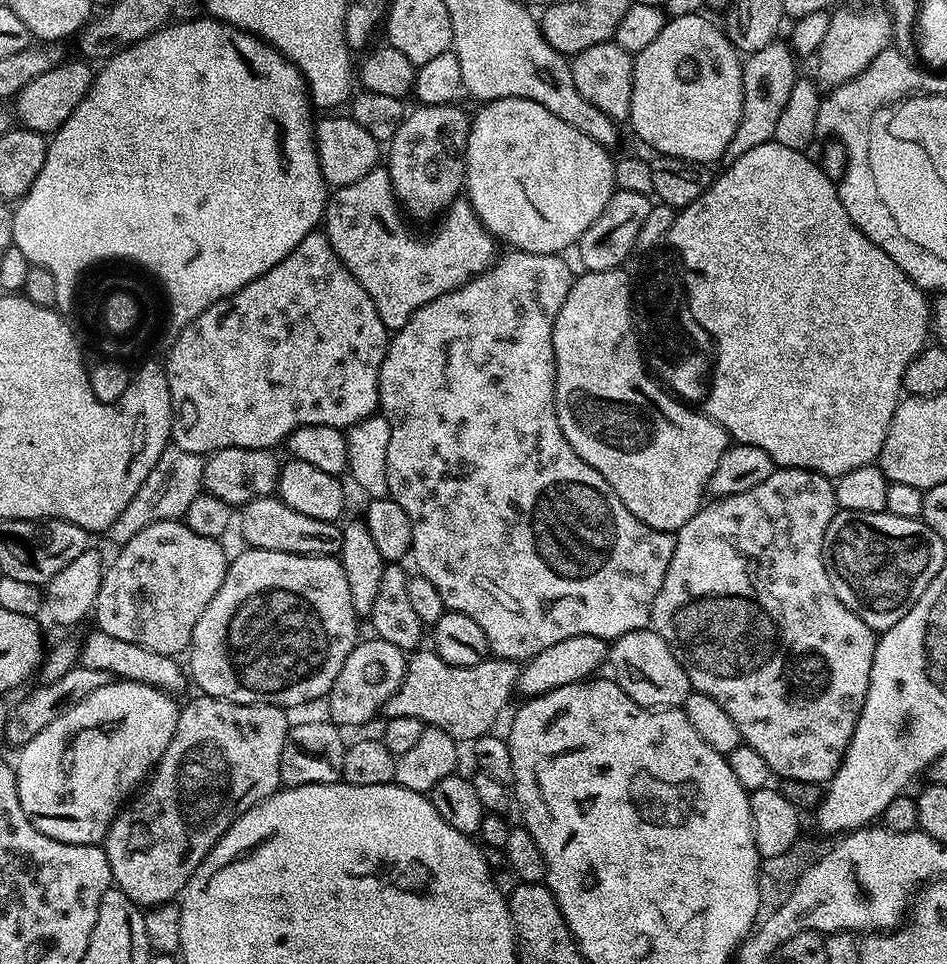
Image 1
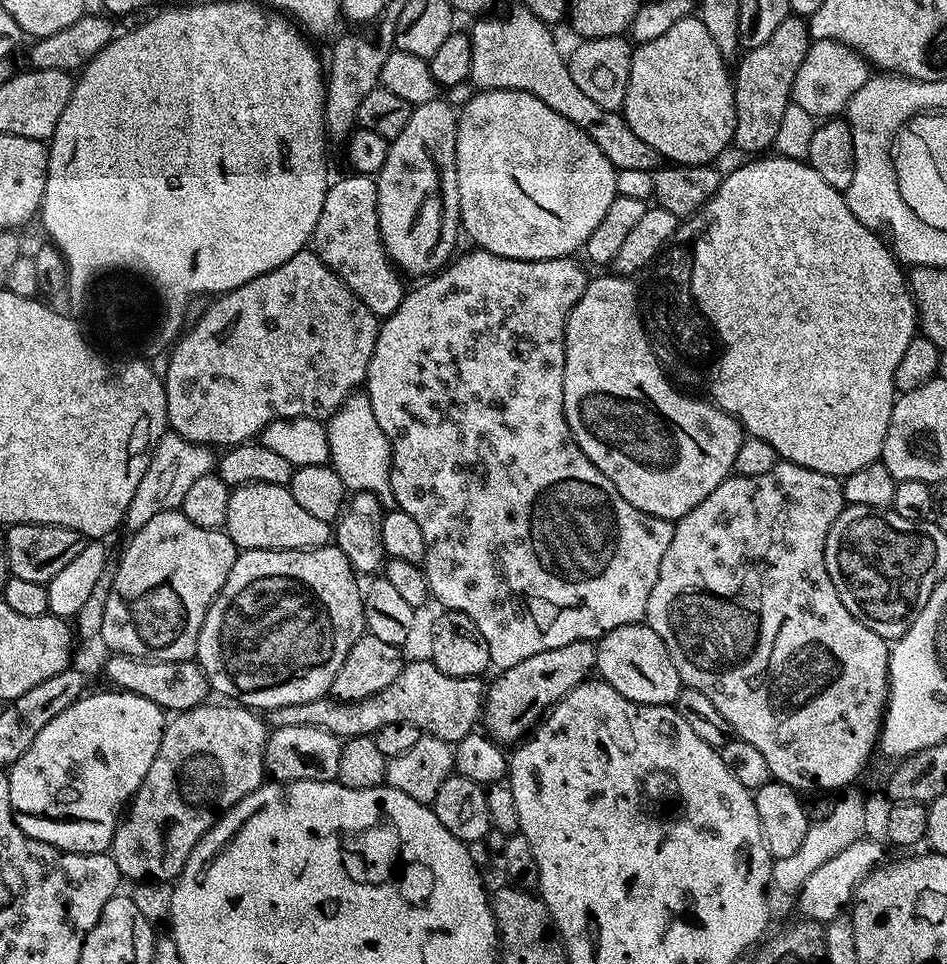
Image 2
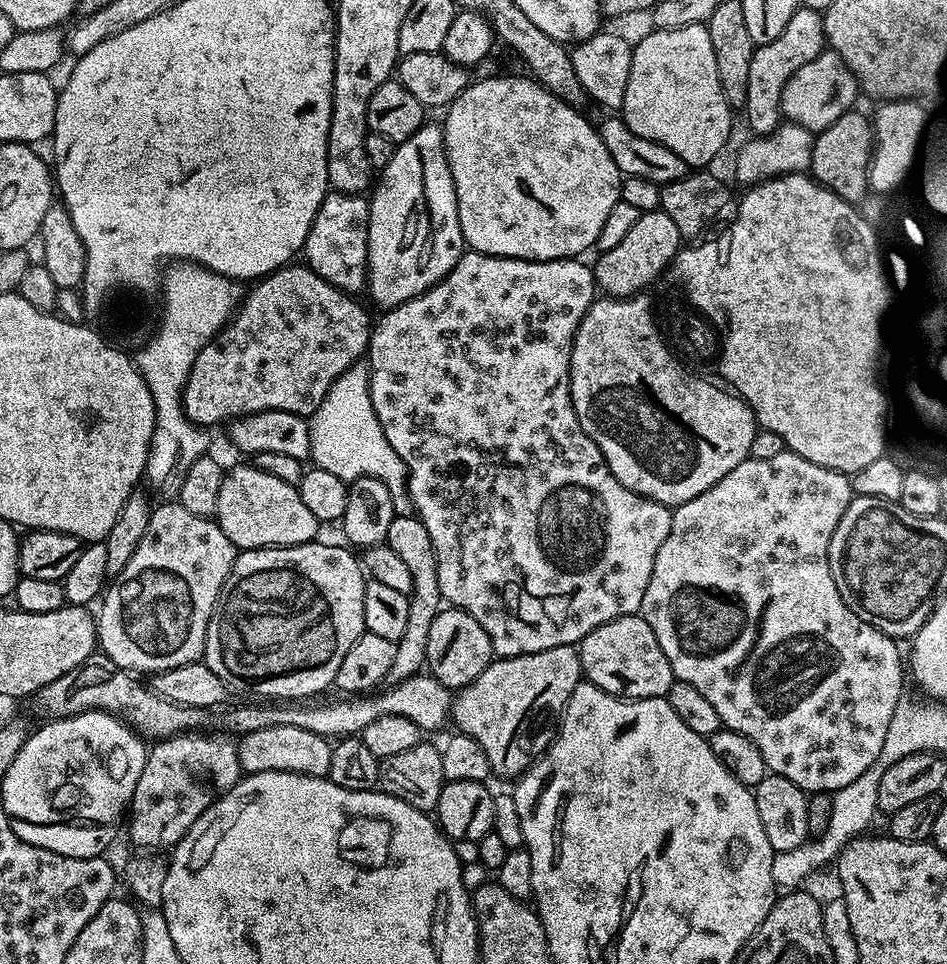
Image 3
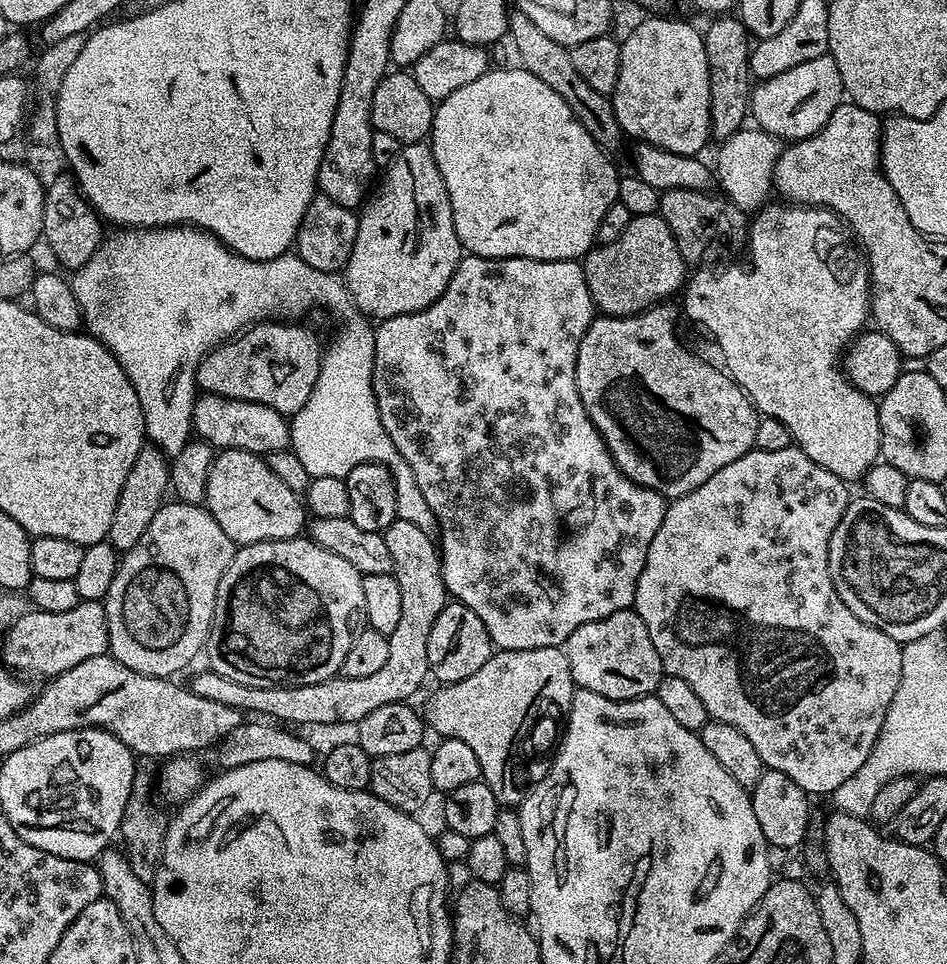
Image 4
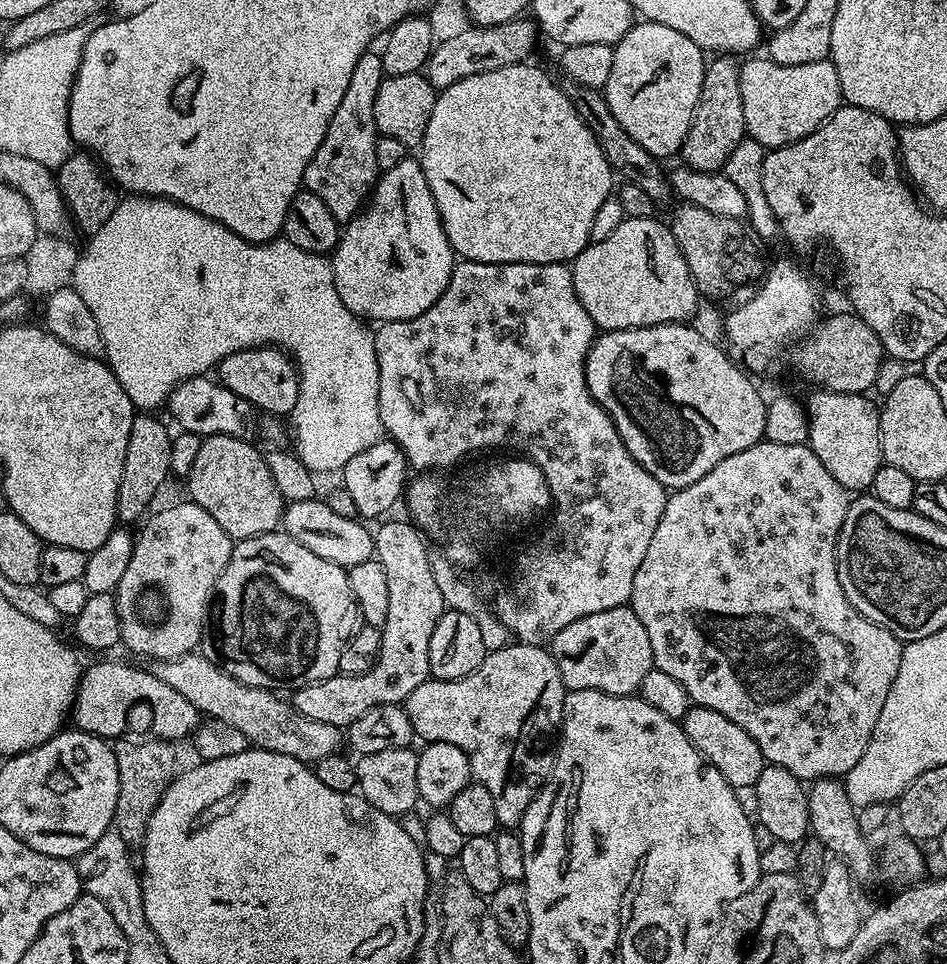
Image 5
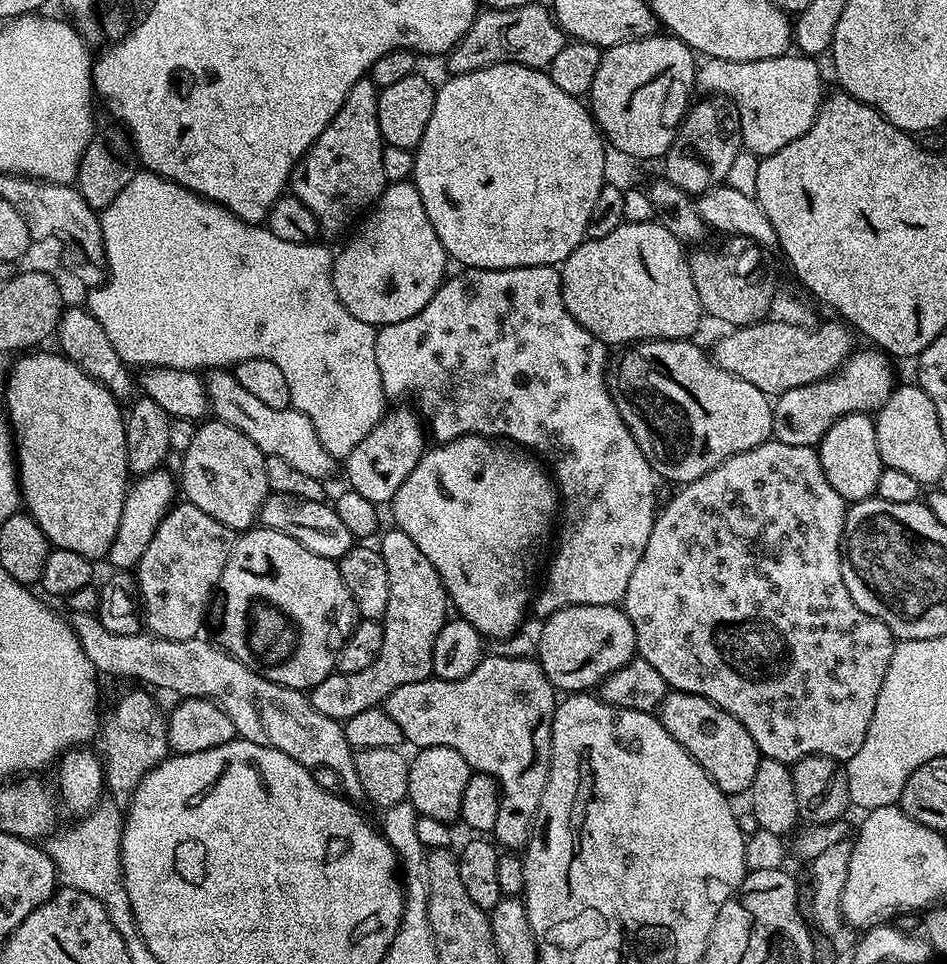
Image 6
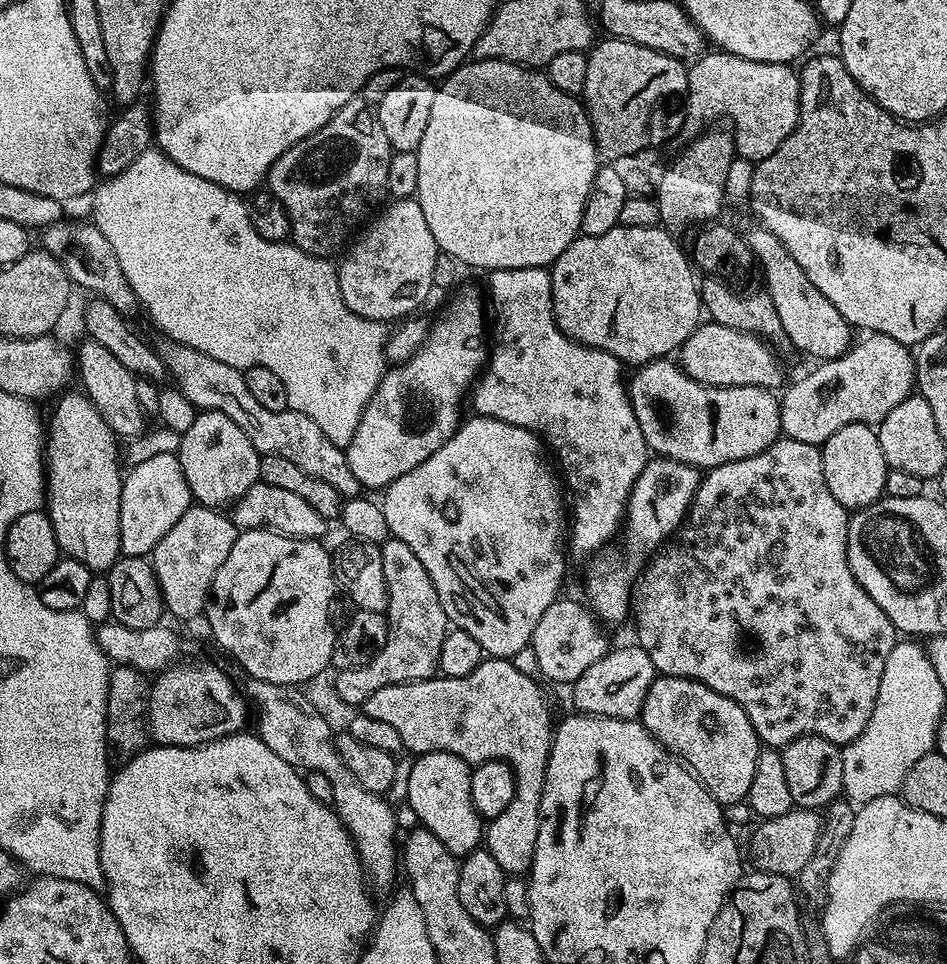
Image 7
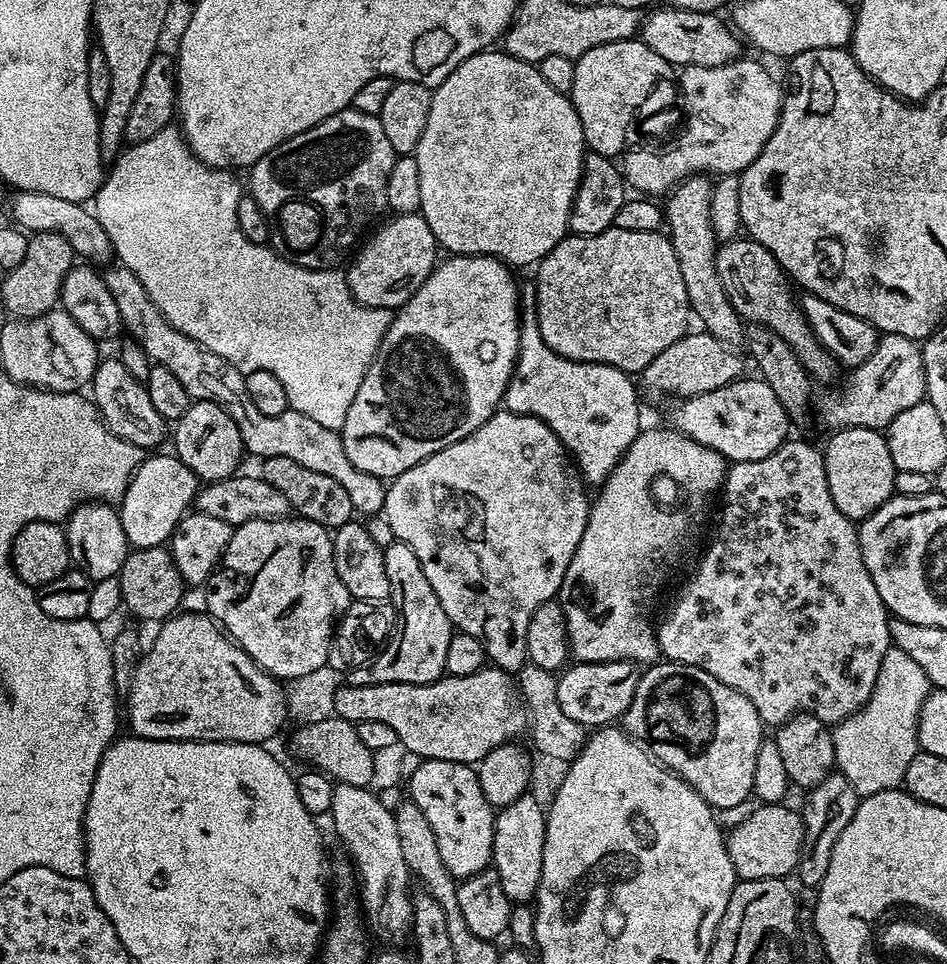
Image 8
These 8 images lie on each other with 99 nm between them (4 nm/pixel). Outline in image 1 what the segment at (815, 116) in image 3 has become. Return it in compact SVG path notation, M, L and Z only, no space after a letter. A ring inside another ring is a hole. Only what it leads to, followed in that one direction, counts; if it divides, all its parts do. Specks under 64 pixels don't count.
M837 7L829 15L826 38L822 38L822 46L816 52L814 63L816 63L816 76L814 80L817 85L831 90L848 80L853 80L878 54L882 54L884 48L889 47L894 40L894 29L892 17L887 11L880 8L843 8Z

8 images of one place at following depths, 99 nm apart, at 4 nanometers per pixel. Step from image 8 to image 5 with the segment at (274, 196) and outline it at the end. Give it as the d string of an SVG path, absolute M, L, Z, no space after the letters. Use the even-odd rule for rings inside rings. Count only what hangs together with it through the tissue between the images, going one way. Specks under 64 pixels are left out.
M369 50L358 58L354 65L354 74L350 74L350 86L346 86L346 94L342 94L342 102L338 102L338 110L334 110L334 118L326 130L326 138L322 138L322 146L310 158L310 166L306 166L303 187L307 191L318 194L326 206L330 206L330 214L341 222L352 220L356 213L363 209L377 179L380 167L378 158L374 158L374 146L376 145L376 123L374 122L374 98L378 98L378 86L384 81L384 67L379 51Z

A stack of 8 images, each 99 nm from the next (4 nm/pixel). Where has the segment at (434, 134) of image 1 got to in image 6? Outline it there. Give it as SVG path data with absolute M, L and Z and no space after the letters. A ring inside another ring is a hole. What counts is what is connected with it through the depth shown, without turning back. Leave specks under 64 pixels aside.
M411 179L397 184L389 183L380 194L371 209L368 221L359 225L360 233L345 246L341 252L335 253L332 262L332 281L334 290L354 314L354 318L362 318L362 322L373 326L397 324L406 318L414 318L430 298L440 289L446 279L444 267L450 264L450 257L445 252L442 242L438 242L438 234L434 234L434 226L430 226L430 218L426 218L426 206L422 206L422 194L418 194L415 183Z

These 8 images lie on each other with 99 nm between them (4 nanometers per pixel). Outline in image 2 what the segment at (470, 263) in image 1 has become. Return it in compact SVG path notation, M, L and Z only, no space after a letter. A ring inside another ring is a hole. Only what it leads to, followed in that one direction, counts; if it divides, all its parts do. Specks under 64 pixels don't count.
M359 174L347 175L329 183L326 202L322 202L322 214L318 214L318 226L312 231L310 244L325 266L338 274L377 318L383 318L398 310L406 293L405 277L388 257L382 242L375 179Z

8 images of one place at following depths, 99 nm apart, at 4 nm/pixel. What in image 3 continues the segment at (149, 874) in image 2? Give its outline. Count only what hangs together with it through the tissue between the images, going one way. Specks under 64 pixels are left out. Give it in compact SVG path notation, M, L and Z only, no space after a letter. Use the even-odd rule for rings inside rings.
M194 731L169 736L151 745L130 805L133 816L128 832L140 847L137 849L168 850L179 844L197 818L242 779L237 741L224 736L208 737L208 734Z

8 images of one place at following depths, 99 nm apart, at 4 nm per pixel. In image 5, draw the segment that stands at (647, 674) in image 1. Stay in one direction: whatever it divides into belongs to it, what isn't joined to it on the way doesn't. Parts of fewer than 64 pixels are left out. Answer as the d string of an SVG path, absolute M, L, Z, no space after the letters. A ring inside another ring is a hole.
M630 606L598 610L598 614L586 614L586 618L570 622L550 641L550 651L568 690L593 688L615 696L630 696L639 693L646 674L654 667L646 626L638 622L638 614Z

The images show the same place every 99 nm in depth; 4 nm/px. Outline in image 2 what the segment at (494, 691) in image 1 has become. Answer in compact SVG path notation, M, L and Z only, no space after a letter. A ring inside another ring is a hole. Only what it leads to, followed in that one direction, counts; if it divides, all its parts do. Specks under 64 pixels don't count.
M409 659L398 678L394 678L386 690L370 694L370 698L354 702L325 698L298 702L294 706L278 706L267 709L266 720L272 728L314 726L341 738L372 736L382 730L382 726L390 726L394 722L410 722L410 726L418 726L423 735L442 738L454 746L481 723L485 695L486 684L483 679L475 676L454 678L450 674L442 674L442 670L438 670L431 659Z

